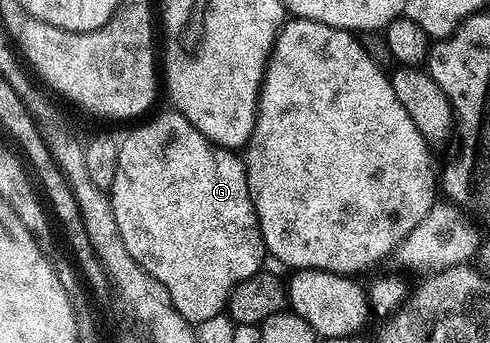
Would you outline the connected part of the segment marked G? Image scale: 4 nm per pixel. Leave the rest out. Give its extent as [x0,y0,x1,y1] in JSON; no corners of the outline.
[109,108,268,324]

